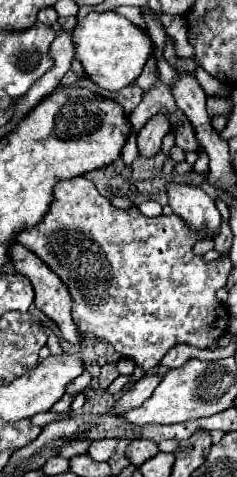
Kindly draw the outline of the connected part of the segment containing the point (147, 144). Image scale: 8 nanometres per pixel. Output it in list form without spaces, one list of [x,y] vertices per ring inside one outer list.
[[[154,115],[138,133],[138,151],[142,157],[150,159],[160,151],[162,137],[170,131],[170,123],[166,115]]]

